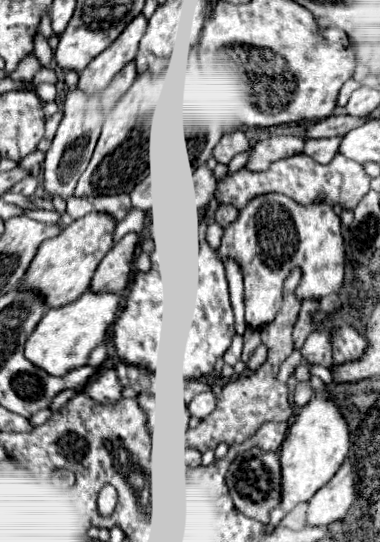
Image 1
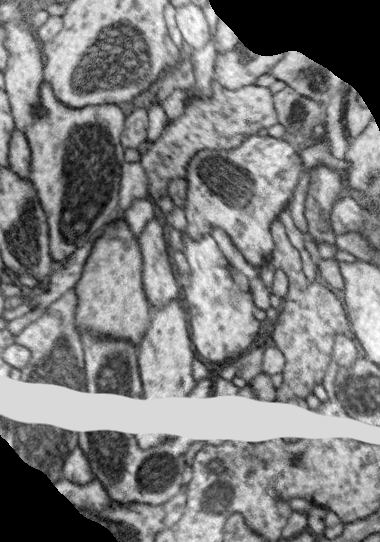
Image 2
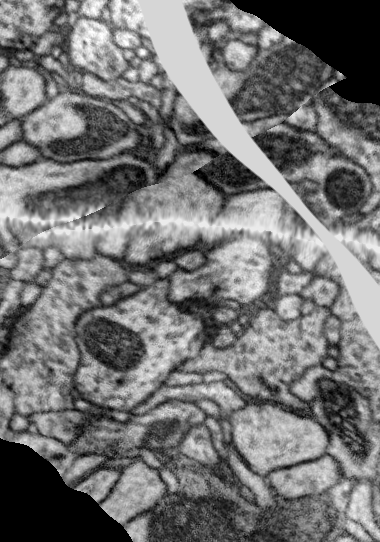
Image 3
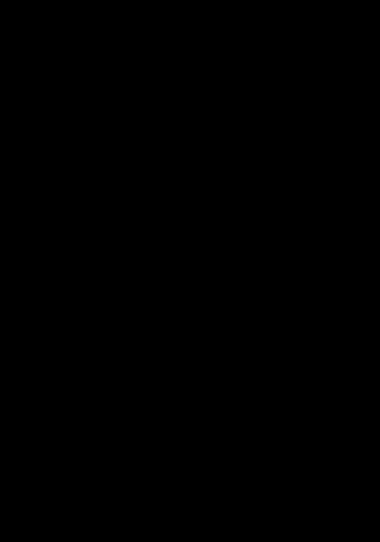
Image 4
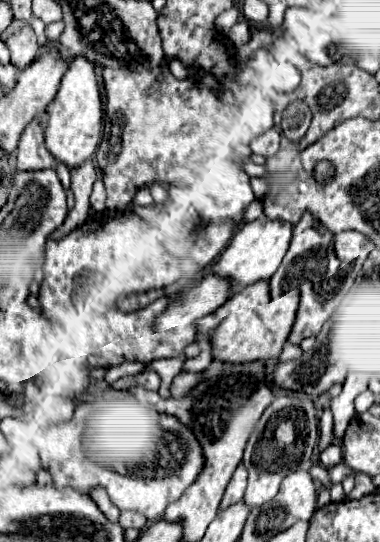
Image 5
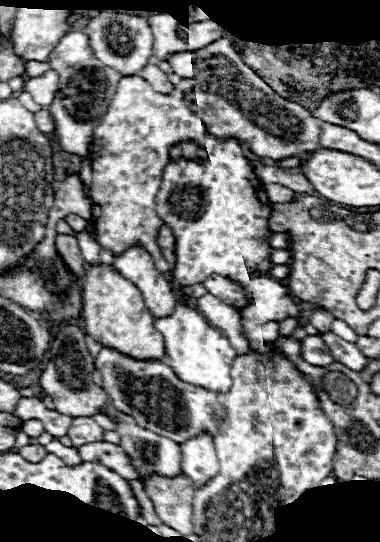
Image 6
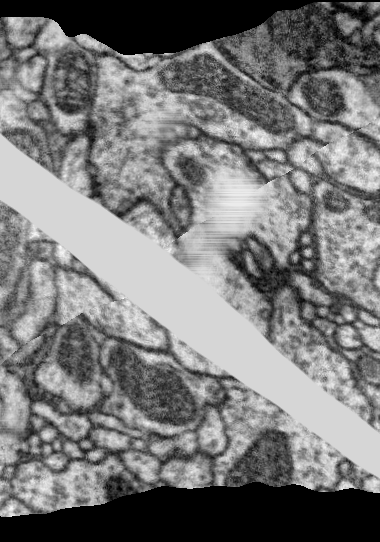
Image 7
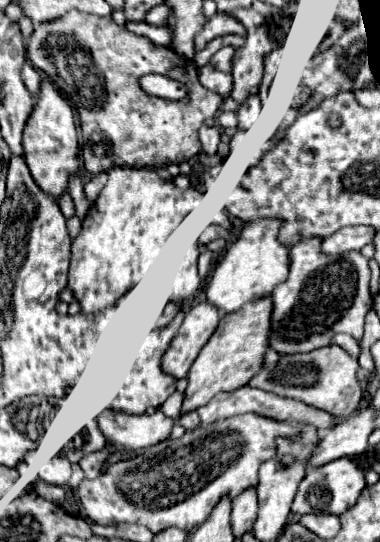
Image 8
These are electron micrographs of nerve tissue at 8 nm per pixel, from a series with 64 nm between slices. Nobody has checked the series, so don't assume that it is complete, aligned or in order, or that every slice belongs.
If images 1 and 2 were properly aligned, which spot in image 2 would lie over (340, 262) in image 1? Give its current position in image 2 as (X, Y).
(293, 158)

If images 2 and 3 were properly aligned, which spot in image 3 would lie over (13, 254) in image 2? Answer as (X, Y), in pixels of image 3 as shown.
(116, 113)

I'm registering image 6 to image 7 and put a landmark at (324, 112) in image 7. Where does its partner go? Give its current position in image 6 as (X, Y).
(341, 121)

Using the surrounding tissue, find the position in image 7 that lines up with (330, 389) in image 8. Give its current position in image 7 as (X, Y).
(56, 369)

